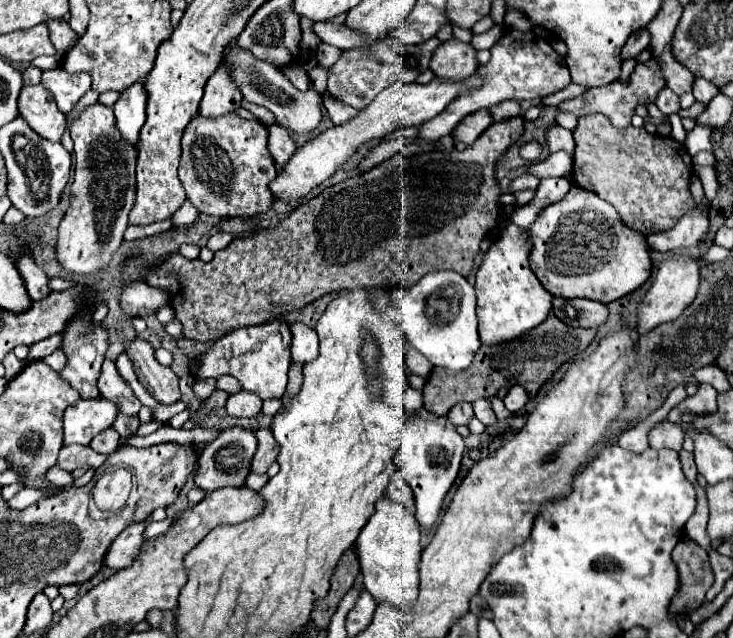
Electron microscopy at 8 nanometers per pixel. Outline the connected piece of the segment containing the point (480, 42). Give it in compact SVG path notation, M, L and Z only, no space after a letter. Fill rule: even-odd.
M496 24L496 26L492 26L488 32L484 32L484 34L474 34L472 46L478 48L478 50L482 50L482 48L490 50L490 48L494 46L494 40L498 40L498 36L502 36L502 32L504 32L504 26Z

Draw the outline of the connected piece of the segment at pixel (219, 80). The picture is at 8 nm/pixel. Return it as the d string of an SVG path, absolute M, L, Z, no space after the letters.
M216 68L216 72L210 76L204 88L204 98L200 102L200 114L202 116L222 116L228 112L234 112L240 106L240 88L228 80L228 72L224 68Z

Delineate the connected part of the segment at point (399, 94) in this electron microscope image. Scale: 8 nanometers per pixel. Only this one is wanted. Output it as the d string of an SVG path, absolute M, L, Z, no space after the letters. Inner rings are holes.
M472 74L462 82L452 82L452 80L442 80L442 78L434 78L428 84L394 82L390 88L384 88L376 96L376 100L368 108L364 108L354 120L318 134L316 138L306 142L300 150L296 150L292 160L282 168L282 174L278 174L270 182L272 194L276 194L280 200L294 200L294 198L306 196L314 186L330 178L336 172L336 168L342 166L362 142L378 140L384 134L390 134L404 126L420 126L422 122L432 120L434 116L442 114L446 106L452 100L456 100L460 94L480 88L480 84L482 84L482 78L478 74Z

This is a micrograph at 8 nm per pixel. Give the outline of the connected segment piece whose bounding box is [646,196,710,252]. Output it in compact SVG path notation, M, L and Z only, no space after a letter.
M704 196L700 204L690 208L690 212L686 212L676 222L674 228L648 234L646 240L650 248L660 252L674 252L674 250L698 244L708 232L708 208L710 208L710 200Z

